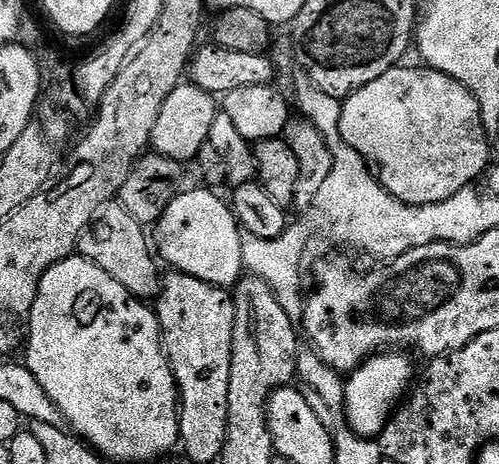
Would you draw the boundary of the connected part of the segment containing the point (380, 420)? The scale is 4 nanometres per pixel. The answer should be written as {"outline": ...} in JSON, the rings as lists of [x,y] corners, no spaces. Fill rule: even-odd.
{"outline":[[[378,352],[348,375],[345,383],[345,417],[351,429],[365,438],[376,439],[383,432],[391,415],[414,385],[413,362],[401,353],[405,352]]]}

